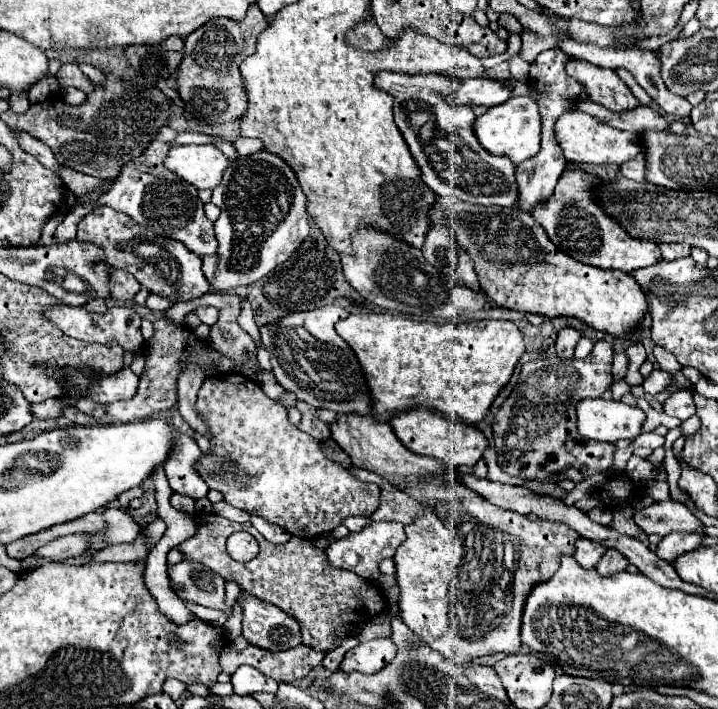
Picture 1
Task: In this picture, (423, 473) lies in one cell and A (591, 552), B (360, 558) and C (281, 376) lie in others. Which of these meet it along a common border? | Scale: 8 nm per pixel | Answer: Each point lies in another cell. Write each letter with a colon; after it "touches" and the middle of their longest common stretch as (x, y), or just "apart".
A: touches (574, 545)
B: touches (402, 542)
C: touches (356, 413)

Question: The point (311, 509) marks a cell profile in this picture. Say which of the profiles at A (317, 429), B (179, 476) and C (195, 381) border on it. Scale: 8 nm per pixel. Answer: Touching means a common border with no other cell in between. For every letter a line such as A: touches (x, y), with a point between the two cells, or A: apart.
A: touches (307, 434)
B: touches (200, 474)
C: touches (197, 411)

